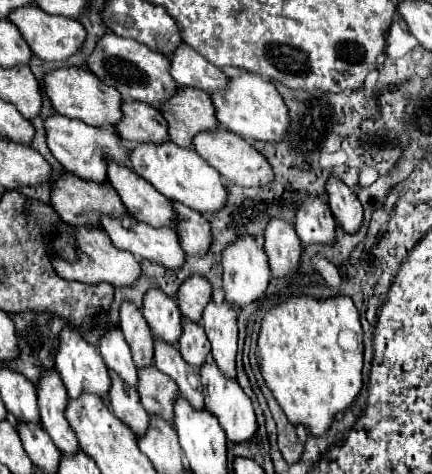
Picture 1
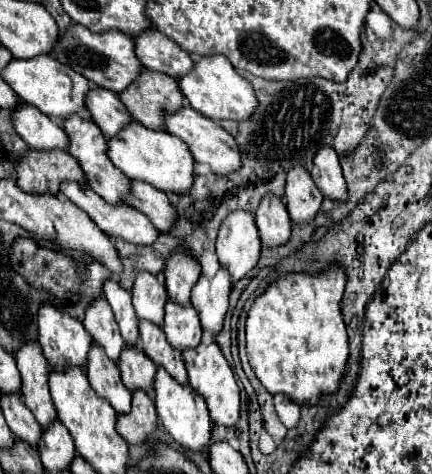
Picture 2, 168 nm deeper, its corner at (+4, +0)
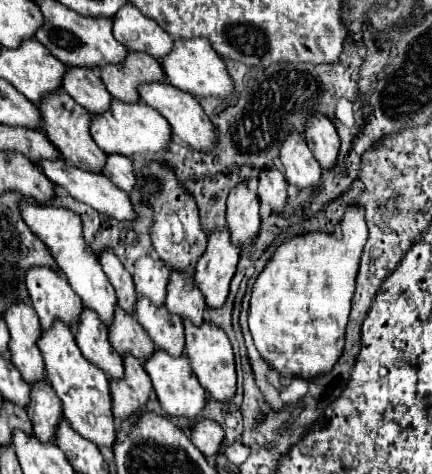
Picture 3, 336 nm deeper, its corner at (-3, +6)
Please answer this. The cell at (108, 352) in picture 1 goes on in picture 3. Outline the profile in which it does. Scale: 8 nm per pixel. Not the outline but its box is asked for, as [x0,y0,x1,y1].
[20,200,118,324]

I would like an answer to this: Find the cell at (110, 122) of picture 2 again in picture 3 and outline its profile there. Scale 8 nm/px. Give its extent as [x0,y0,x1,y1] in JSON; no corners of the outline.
[62,68,112,114]

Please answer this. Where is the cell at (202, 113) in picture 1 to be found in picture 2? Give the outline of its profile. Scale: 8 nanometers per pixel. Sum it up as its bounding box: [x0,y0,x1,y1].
[119,68,185,130]

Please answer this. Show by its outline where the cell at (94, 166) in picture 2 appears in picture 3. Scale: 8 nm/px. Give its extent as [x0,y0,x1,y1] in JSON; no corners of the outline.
[38,90,108,174]

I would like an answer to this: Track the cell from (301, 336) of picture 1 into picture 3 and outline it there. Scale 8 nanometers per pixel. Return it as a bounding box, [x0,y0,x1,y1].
[248,206,368,380]

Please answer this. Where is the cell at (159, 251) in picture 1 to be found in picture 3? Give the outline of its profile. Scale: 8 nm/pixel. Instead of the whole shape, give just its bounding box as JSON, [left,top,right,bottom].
[40,160,136,222]

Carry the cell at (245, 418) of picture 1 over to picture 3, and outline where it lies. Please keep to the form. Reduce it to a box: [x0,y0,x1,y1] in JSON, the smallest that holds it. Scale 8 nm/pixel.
[184,320,236,402]

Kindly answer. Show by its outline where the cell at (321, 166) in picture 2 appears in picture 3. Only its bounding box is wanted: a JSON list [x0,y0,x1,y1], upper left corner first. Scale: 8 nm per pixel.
[306,116,340,170]

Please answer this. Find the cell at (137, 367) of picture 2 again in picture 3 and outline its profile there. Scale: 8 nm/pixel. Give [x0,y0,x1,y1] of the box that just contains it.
[108,308,156,362]

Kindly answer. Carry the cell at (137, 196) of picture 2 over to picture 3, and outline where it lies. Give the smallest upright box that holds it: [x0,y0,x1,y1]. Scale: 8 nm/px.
[104,154,136,192]

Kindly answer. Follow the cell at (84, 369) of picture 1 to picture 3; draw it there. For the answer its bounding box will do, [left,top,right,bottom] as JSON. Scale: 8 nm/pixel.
[26,266,84,330]

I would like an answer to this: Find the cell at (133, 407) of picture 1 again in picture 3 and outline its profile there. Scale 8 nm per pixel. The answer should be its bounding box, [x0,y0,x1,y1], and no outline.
[76,308,124,380]

